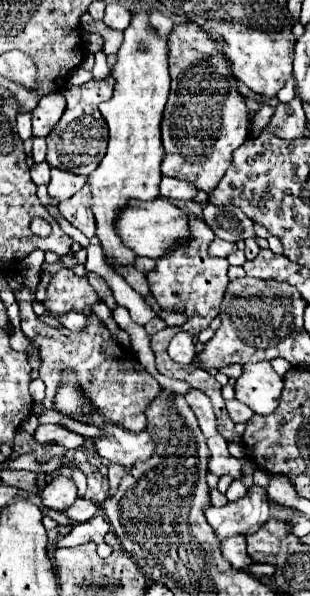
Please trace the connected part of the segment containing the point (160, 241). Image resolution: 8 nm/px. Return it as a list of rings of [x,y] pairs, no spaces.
[[[154,198],[148,202],[130,200],[126,206],[120,208],[114,230],[122,238],[122,242],[136,252],[136,256],[160,258],[164,252],[168,252],[168,246],[176,244],[176,240],[188,238],[188,214],[162,198]]]

